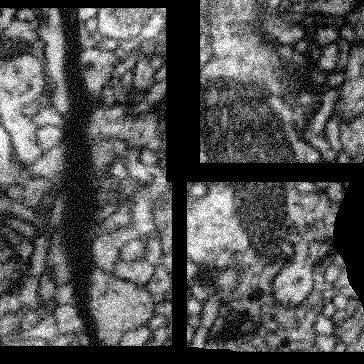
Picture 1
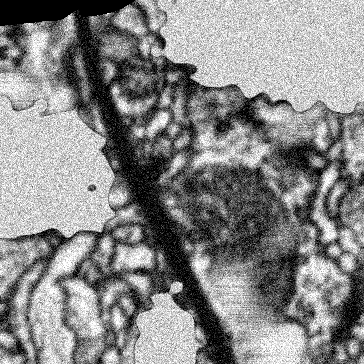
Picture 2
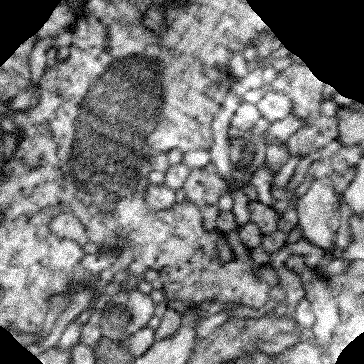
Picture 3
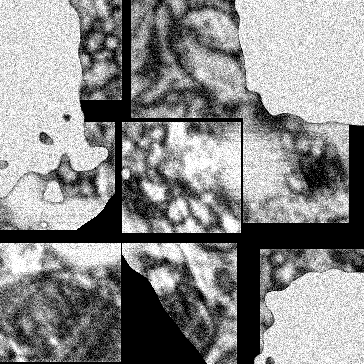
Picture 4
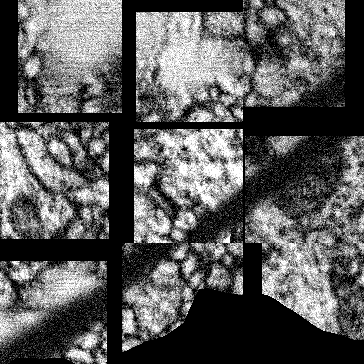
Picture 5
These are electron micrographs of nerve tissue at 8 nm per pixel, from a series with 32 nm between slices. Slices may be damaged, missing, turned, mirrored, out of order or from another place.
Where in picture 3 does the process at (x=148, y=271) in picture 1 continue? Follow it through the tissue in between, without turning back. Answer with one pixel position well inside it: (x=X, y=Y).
(x=274, y=104)

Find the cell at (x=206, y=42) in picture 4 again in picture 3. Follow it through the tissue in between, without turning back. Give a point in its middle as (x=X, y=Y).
(x=319, y=217)

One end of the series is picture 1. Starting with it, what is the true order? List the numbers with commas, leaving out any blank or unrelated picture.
1, 2, 4, 5, 3

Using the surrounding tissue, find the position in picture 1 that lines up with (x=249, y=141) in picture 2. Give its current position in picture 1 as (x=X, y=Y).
(x=262, y=54)

